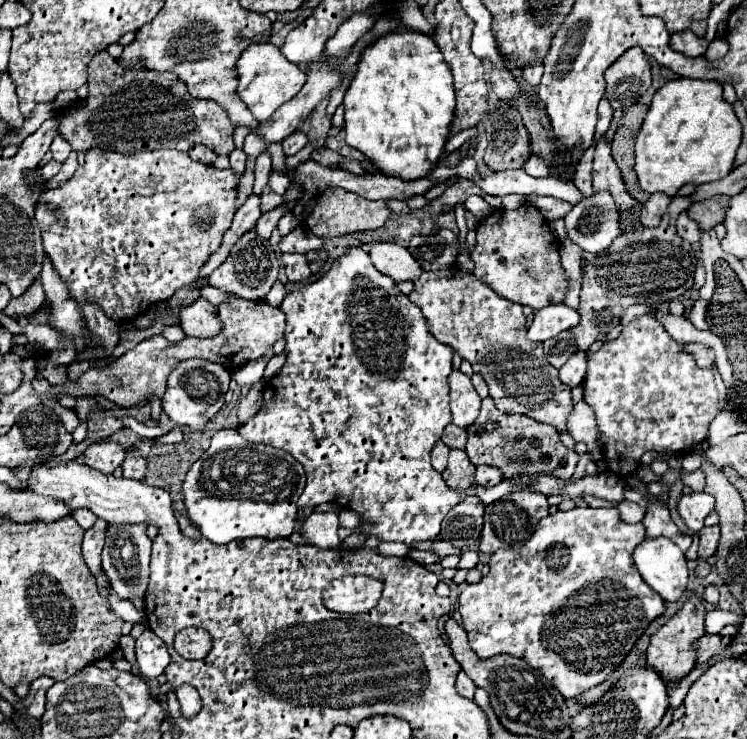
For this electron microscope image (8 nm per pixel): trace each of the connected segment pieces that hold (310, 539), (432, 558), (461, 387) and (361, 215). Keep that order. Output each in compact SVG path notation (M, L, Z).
M312 513L304 519L300 537L304 545L312 545L318 549L338 549L338 515L336 513Z
M410 549L410 555L408 557L412 557L418 563L424 563L424 565L430 565L430 563L440 561L434 553L430 553L430 551L418 551L418 549Z
M452 369L450 377L450 409L452 423L458 427L468 427L476 421L480 409L480 397L472 387L470 377L466 377L460 369Z
M326 189L320 195L316 195L316 207L312 215L306 219L306 227L316 237L338 237L352 231L364 231L364 229L378 229L386 223L390 217L390 209L384 201L370 201L356 193L350 193L346 189Z

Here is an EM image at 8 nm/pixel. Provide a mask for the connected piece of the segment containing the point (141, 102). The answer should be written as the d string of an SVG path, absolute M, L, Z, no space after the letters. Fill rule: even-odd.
M100 51L88 63L88 91L86 101L78 101L62 111L58 125L60 135L70 141L74 151L92 147L118 153L154 149L188 151L196 143L210 147L218 155L234 151L234 127L226 111L216 101L192 99L176 75L148 71L144 65L120 67L114 57Z

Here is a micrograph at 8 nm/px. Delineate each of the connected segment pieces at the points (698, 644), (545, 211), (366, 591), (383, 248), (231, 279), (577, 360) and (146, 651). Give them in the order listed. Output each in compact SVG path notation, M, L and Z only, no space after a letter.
M704 633L698 641L694 641L694 651L696 651L694 667L700 667L700 665L706 665L706 663L712 663L712 659L714 659L716 655L720 655L722 651L726 651L728 647L730 647L730 645L724 645L720 635Z
M526 195L526 203L536 205L536 209L540 209L540 213L546 217L546 221L554 223L556 219L562 219L572 205L554 197L540 197L540 195Z
M350 575L332 581L324 591L324 605L338 613L364 613L378 603L382 583L366 575Z
M374 243L370 249L370 257L374 267L392 277L396 283L400 281L416 281L422 273L416 259L408 253L406 247L398 243Z
M252 229L250 233L244 233L234 243L226 261L210 275L210 285L216 287L216 289L234 293L238 297L258 301L258 299L266 297L272 283L278 279L278 271L280 271L280 263L278 263L278 257L276 257L270 241L264 241L262 237L256 237L256 229Z
M576 351L562 367L560 367L560 381L568 387L576 387L584 381L586 375L586 353Z
M146 629L136 639L136 659L140 667L140 675L144 679L154 679L164 673L164 669L170 663L170 653L166 651L166 645L150 631Z

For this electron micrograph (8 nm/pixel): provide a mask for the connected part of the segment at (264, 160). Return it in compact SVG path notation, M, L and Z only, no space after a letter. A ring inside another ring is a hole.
M263 152L261 153L257 159L254 168L254 186L253 186L253 193L255 195L260 196L262 189L268 183L268 177L272 168L272 161L269 153Z

